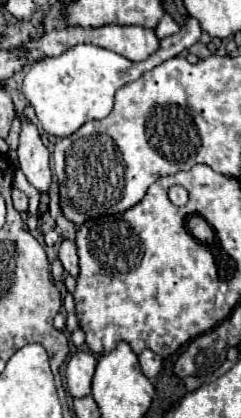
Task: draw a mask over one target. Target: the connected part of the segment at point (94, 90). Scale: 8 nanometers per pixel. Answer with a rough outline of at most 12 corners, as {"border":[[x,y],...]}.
{"border":[[196,18],[144,62],[78,44],[22,82],[46,134],[110,114],[118,88],[200,40]]}

